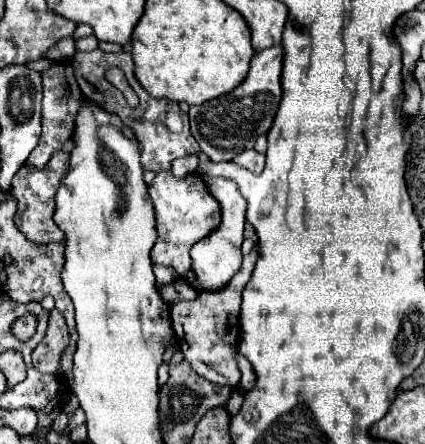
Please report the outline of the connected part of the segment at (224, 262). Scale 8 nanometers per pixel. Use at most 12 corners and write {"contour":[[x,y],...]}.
{"contour":[[207,179],[223,221],[191,249],[201,289],[241,269],[247,201],[235,181]]}

